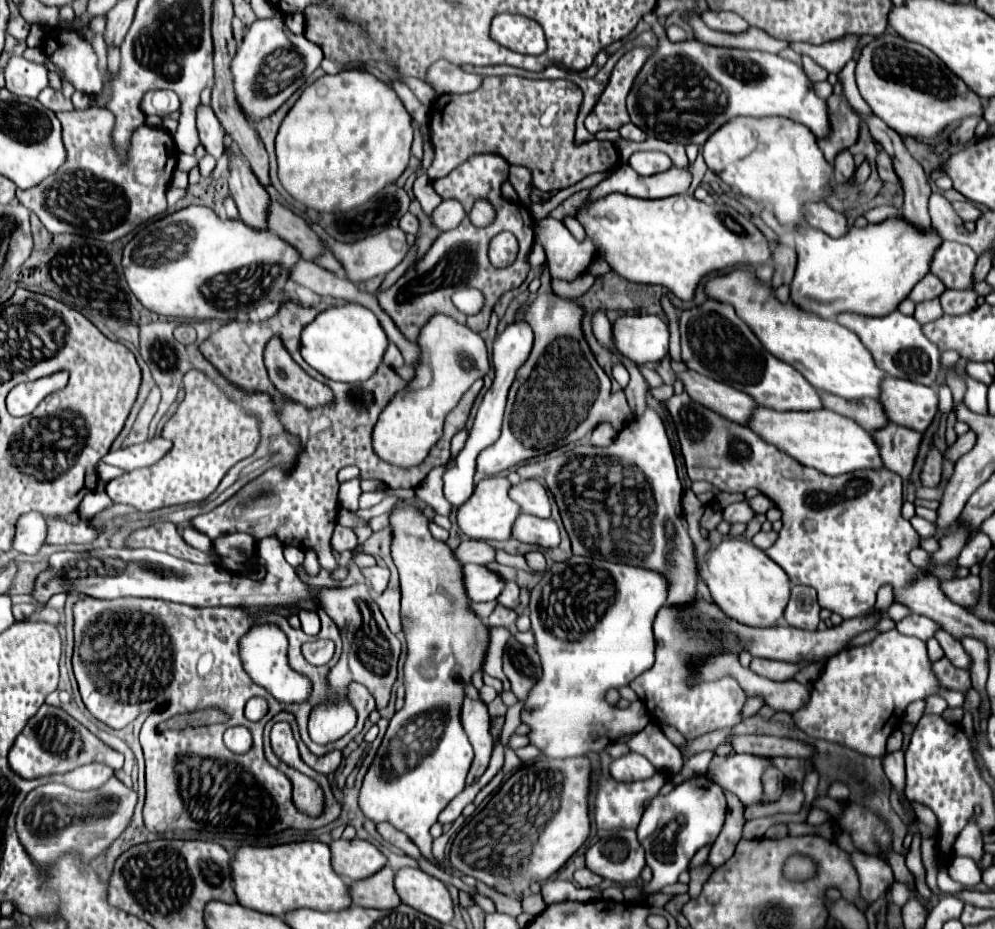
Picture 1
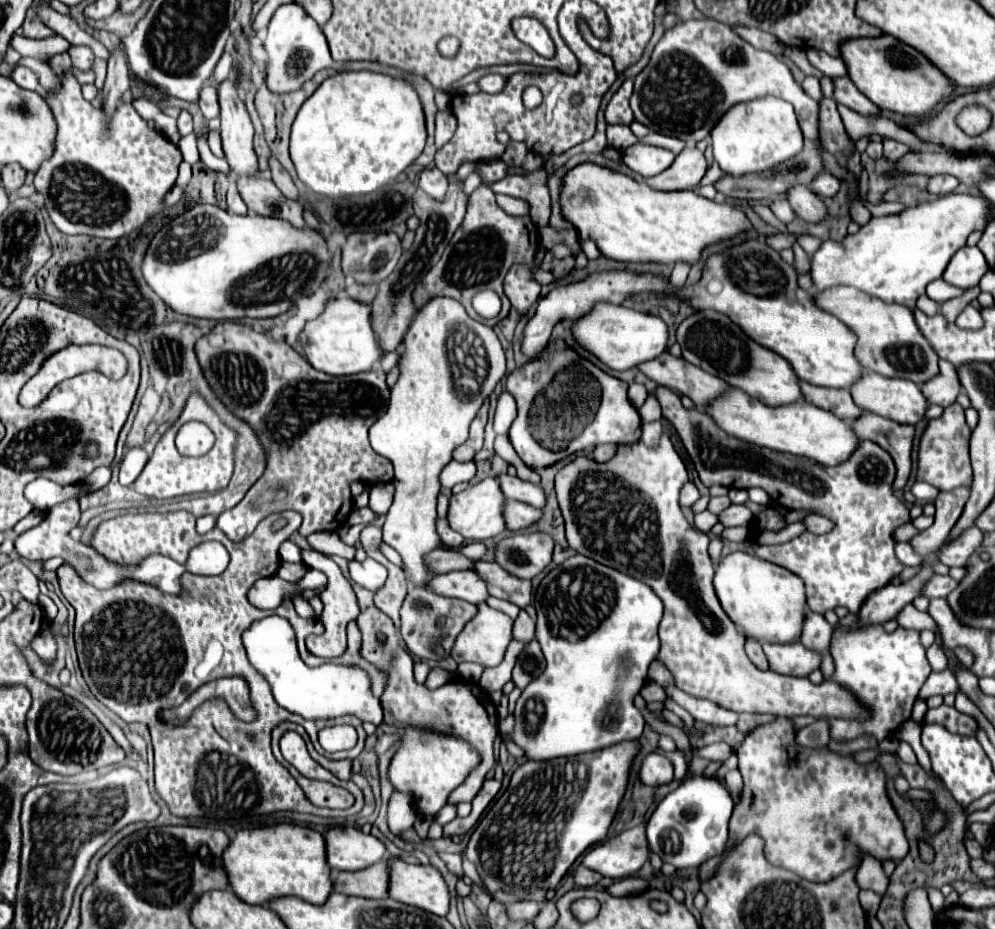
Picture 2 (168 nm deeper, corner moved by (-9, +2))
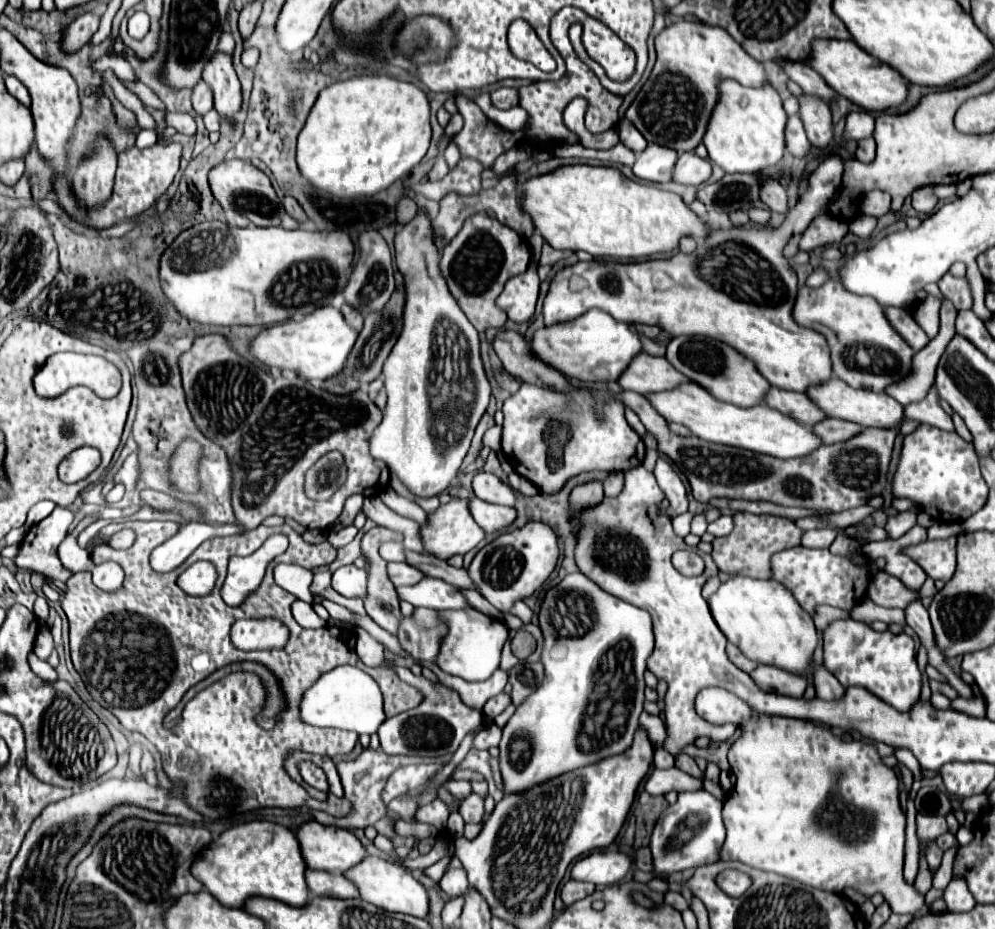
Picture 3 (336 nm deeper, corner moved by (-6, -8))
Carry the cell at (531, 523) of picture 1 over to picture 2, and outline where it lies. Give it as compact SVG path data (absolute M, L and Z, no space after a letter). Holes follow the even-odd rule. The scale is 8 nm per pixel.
M508 499L506 507L504 507L504 515L506 515L506 527L510 531L520 531L520 529L526 529L532 523L536 523L540 519L542 511L528 507L526 503L518 503L518 501Z

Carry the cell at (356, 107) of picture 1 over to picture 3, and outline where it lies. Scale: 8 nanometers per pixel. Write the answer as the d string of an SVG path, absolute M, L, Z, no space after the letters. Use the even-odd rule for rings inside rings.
M387 75L351 77L319 93L297 139L297 167L315 189L337 197L367 197L405 177L425 157L429 141L429 101L417 85Z

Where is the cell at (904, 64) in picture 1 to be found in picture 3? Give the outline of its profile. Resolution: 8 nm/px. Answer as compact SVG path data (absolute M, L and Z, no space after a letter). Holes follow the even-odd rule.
M815 41L811 67L841 95L867 111L887 111L905 103L909 81L891 65L869 55L855 41Z

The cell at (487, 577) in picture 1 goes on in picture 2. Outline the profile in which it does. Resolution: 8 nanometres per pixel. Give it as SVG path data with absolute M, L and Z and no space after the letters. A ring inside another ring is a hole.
M472 569L434 575L434 579L430 579L428 589L432 589L436 595L462 599L462 601L468 601L474 605L486 601L486 597L488 597L486 583Z

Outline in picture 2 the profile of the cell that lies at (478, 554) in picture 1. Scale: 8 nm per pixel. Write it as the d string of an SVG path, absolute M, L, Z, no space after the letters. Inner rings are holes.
M434 549L430 555L426 555L426 563L430 563L430 571L436 573L448 573L448 571L458 571L458 569L470 569L472 559L460 555L458 551L444 551L444 549Z

